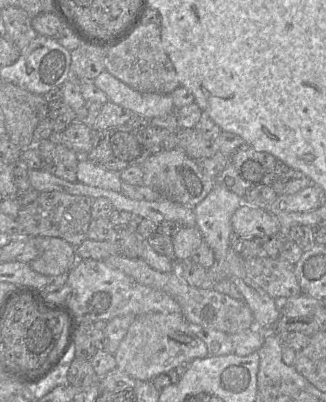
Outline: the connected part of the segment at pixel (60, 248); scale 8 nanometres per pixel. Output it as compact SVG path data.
M34 237L32 242L39 250L39 255L28 263L35 272L48 276L67 274L77 261L75 247L64 239Z

